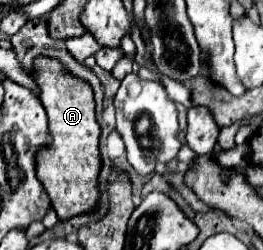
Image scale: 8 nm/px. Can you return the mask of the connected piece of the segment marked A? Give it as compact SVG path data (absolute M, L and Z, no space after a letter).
M37 56L31 70L39 86L39 100L49 116L51 144L43 146L37 154L37 180L45 186L49 200L61 220L75 214L89 212L97 204L97 176L101 168L99 158L99 124L95 120L93 88L77 76L69 76L57 60Z

